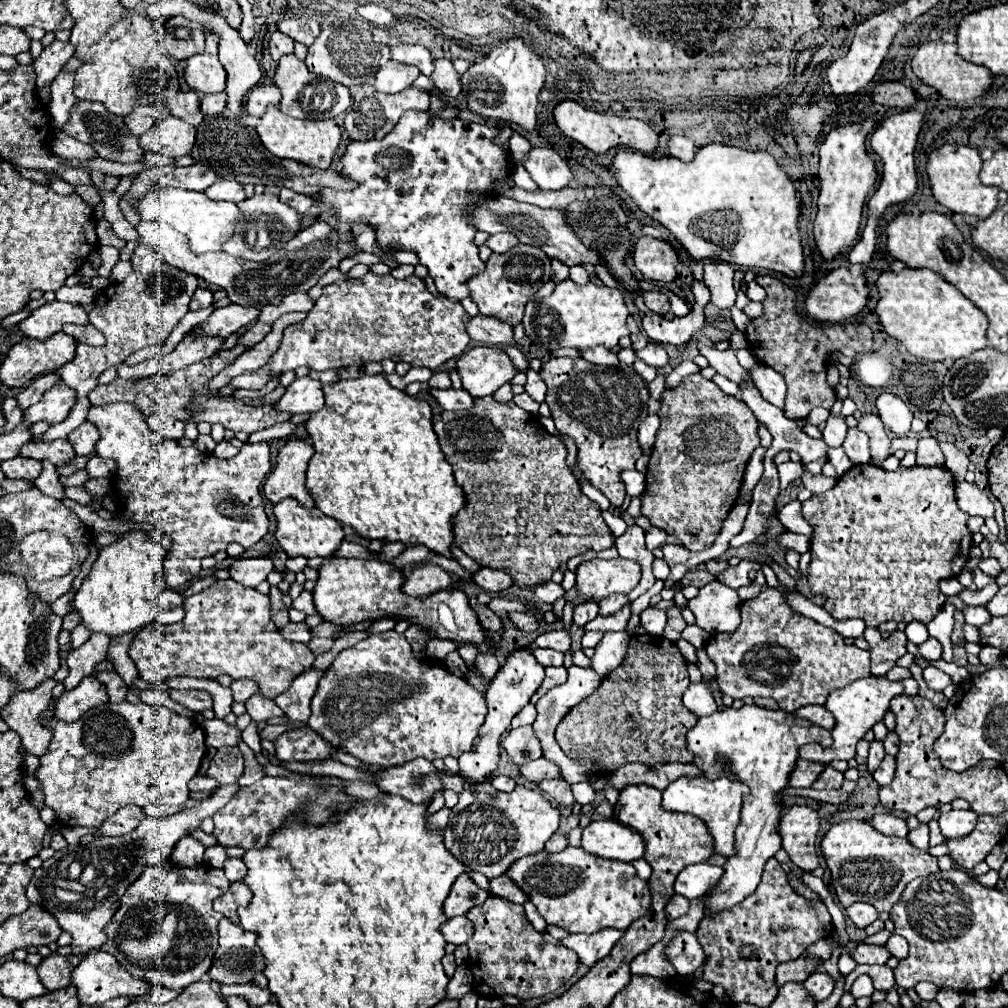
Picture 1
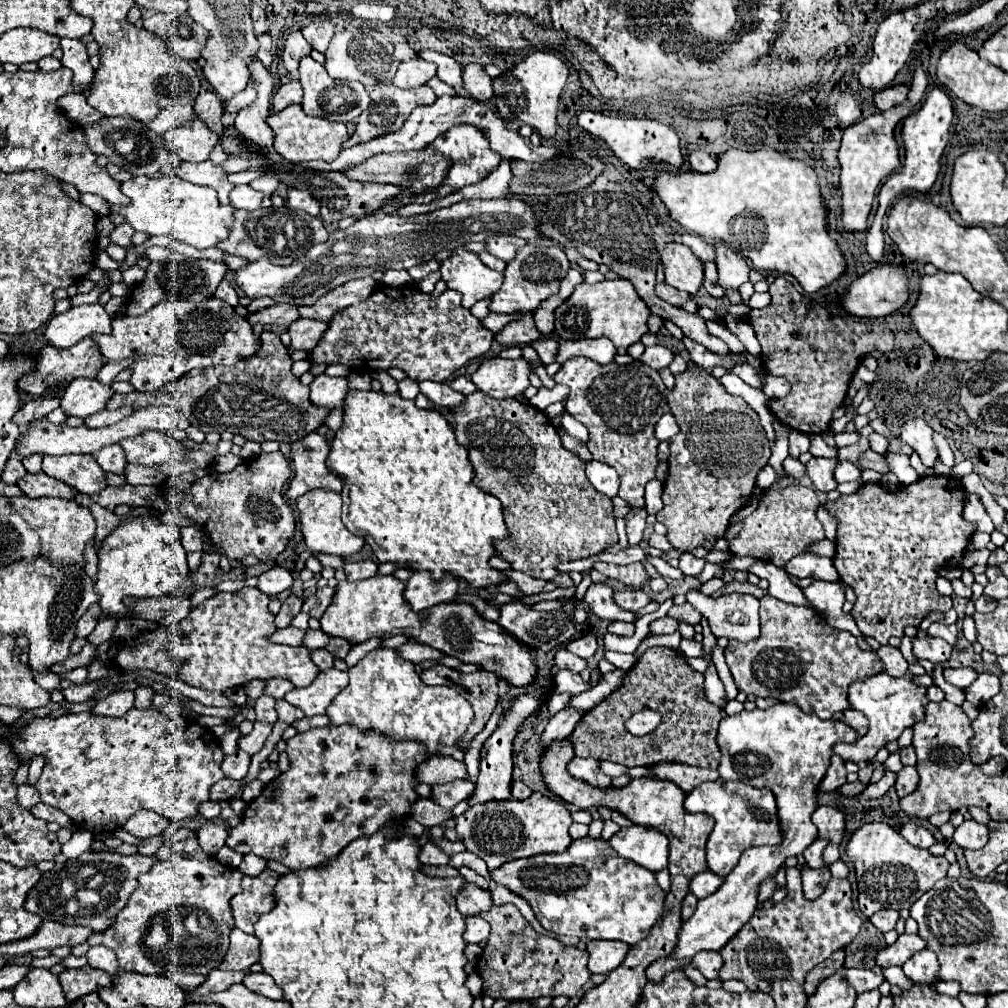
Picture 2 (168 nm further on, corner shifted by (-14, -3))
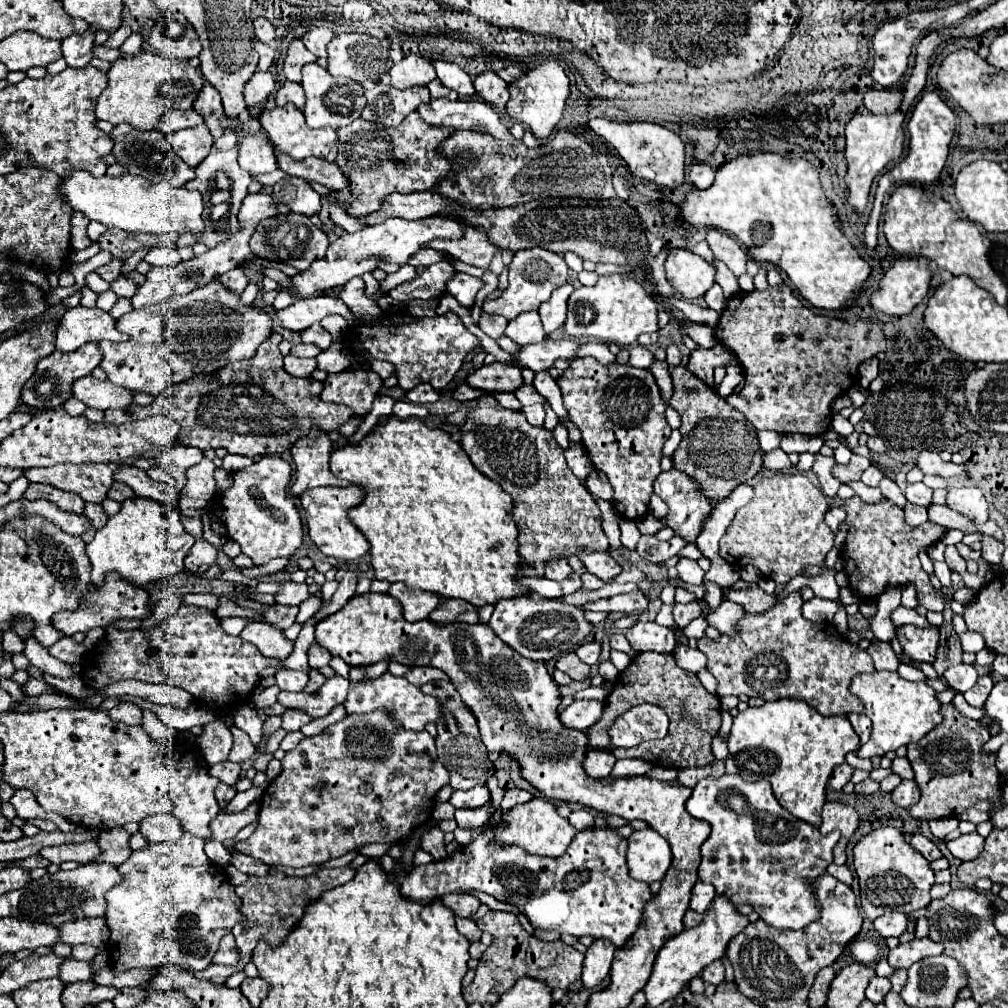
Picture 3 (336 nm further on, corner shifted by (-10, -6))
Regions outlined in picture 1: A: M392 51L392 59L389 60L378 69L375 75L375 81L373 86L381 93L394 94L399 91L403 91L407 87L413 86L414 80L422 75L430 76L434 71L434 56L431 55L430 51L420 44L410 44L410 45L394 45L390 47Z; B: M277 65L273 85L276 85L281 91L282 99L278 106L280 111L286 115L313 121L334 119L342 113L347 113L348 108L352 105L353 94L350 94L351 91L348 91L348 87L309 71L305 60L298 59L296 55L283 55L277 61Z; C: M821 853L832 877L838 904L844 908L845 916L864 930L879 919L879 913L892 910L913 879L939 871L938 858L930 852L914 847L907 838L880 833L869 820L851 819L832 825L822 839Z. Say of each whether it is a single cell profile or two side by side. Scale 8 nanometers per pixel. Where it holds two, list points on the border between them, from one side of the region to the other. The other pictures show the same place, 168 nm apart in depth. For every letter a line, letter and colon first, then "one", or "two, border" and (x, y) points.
A: two, border (394, 60), (413, 64), (420, 73)
B: one
C: two, border (844, 909), (853, 902), (862, 901), (871, 904), (879, 912)

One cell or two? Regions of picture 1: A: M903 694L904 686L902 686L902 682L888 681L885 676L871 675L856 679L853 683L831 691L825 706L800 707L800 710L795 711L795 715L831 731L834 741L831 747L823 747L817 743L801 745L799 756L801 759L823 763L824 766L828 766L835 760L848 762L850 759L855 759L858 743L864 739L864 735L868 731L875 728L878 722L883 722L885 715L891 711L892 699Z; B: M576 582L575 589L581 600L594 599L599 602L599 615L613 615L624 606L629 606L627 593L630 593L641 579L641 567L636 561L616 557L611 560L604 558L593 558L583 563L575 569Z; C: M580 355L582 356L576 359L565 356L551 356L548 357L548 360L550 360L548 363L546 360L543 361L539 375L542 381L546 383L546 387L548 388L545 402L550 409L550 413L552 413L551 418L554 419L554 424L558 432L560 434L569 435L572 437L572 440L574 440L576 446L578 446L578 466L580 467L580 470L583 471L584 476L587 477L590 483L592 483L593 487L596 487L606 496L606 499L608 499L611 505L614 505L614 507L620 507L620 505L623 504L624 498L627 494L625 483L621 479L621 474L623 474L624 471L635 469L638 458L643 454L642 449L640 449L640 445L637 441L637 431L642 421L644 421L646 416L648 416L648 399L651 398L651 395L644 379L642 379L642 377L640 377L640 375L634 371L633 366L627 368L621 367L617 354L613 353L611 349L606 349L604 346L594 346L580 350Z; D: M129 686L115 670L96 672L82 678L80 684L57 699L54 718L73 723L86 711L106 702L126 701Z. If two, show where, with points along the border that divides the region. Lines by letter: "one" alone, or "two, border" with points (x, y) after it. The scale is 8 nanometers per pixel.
A: two, border (826, 706), (835, 720), (832, 731)
B: two, border (626, 594), (612, 593), (598, 601)
C: two, border (581, 357), (594, 364), (620, 367)
D: two, border (94, 674), (105, 686), (109, 701)

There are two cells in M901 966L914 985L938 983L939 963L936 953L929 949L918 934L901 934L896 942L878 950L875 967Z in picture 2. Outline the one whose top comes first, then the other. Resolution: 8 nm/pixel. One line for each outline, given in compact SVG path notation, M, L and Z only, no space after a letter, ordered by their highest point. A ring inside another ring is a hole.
M901 934L896 942L878 950L875 957L875 967L880 970L889 966L901 966L906 963L911 955L917 954L920 950L926 949L925 940L918 934Z
M928 947L911 955L911 958L908 958L901 968L914 985L932 986L939 981L938 959L936 953Z

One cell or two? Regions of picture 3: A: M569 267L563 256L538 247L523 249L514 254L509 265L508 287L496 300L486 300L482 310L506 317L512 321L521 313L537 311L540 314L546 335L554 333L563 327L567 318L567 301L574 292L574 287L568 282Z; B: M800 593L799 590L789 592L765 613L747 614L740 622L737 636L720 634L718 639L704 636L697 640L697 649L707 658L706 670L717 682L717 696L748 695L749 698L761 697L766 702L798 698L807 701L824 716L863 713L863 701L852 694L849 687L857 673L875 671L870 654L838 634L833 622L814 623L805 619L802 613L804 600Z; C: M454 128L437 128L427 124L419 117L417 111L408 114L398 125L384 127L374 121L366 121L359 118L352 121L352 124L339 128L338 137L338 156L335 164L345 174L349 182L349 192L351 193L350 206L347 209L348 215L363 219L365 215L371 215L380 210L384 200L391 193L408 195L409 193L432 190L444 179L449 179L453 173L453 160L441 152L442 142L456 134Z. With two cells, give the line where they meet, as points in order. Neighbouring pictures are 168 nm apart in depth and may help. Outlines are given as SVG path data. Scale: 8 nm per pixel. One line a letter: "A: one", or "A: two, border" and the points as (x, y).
A: two, border (568, 283), (561, 284), (538, 309)
B: one
C: one

